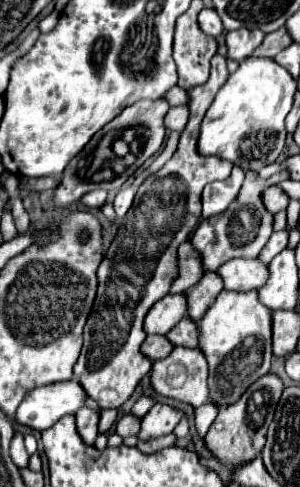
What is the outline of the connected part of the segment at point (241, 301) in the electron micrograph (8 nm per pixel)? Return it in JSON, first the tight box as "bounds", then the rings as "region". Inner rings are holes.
{"bounds":[196,291,272,409],"region":[[[222,291],[216,301],[210,305],[206,315],[196,323],[198,325],[198,349],[208,361],[208,389],[210,403],[224,409],[236,403],[242,393],[260,377],[270,371],[272,359],[272,331],[270,331],[268,307],[258,303],[258,293],[238,293]]]}

